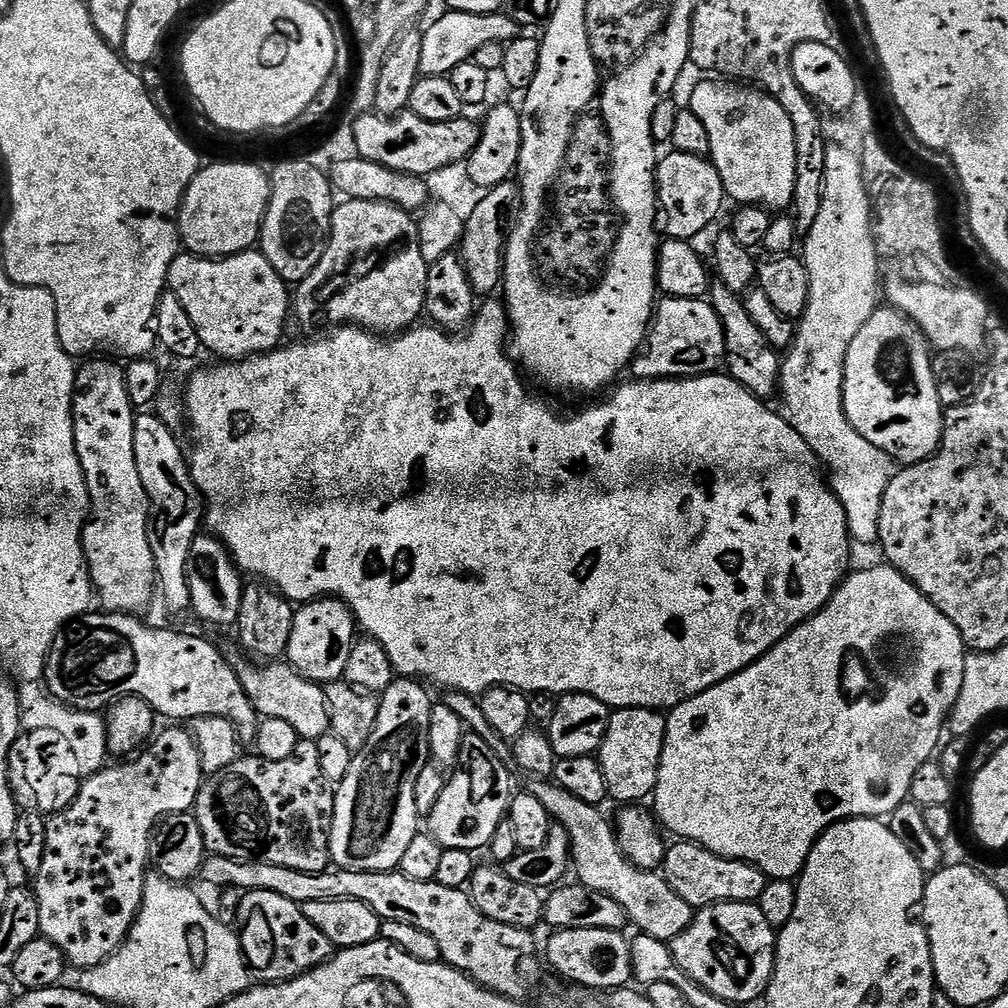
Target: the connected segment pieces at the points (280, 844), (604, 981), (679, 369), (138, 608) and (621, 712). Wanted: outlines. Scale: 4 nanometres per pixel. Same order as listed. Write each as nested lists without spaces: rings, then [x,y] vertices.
[[[301,740],[294,754],[290,754],[290,758],[282,758],[282,762],[270,762],[255,754],[244,754],[226,766],[226,770],[211,773],[200,785],[194,815],[205,849],[212,856],[286,866],[286,870],[299,872],[322,872],[330,864],[328,835],[332,829],[335,801],[333,785],[322,774],[322,766],[318,766],[316,741]]]
[[[562,928],[551,935],[542,952],[548,955],[549,966],[562,979],[581,984],[584,990],[615,990],[633,979],[630,940],[623,931]]]
[[[661,299],[656,305],[648,338],[630,372],[636,380],[666,380],[689,376],[711,376],[719,373],[726,364],[726,338],[718,314],[707,299]]]
[[[88,358],[77,367],[76,389],[72,395],[72,421],[78,462],[84,471],[88,487],[90,515],[82,533],[84,557],[88,559],[88,573],[92,579],[98,604],[105,613],[143,613],[143,608],[157,591],[154,550],[148,541],[148,499],[142,490],[142,478],[138,478],[138,462],[134,458],[134,422],[137,413],[132,407],[128,392],[128,377],[112,358]]]
[[[618,708],[613,711],[598,753],[608,795],[613,801],[621,800],[620,804],[624,806],[635,805],[655,793],[667,729],[667,719],[651,708]]]

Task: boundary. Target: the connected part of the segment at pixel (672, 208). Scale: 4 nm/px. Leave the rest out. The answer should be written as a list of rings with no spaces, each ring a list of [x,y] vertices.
[[[669,151],[669,156],[661,155],[656,165],[656,203],[659,215],[662,217],[662,228],[674,240],[695,241],[720,216],[720,211],[726,205],[724,183],[718,170],[712,165],[708,156],[686,154],[685,152]]]

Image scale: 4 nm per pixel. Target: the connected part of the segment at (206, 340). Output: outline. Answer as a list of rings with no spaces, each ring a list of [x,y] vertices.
[[[259,250],[239,252],[236,256],[226,256],[219,260],[209,260],[206,256],[181,254],[174,258],[168,268],[168,288],[186,306],[186,314],[198,330],[198,338],[205,349],[208,348],[224,362],[249,360],[252,356],[262,356],[266,352],[275,352],[281,347],[284,327],[290,316],[290,288],[284,279],[270,266],[270,262]]]

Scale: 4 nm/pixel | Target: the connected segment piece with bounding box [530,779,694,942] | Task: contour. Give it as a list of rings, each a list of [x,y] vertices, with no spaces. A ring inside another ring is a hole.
[[[533,779],[530,790],[542,806],[546,806],[549,816],[555,823],[561,824],[568,835],[570,849],[570,864],[576,868],[575,879],[590,890],[598,890],[598,894],[606,894],[622,906],[628,915],[631,927],[639,930],[650,938],[658,938],[671,942],[678,934],[682,934],[690,926],[694,910],[670,890],[659,871],[648,871],[639,868],[628,860],[617,840],[614,824],[600,813],[601,809],[594,804],[587,804],[574,794],[559,788],[555,782]]]

